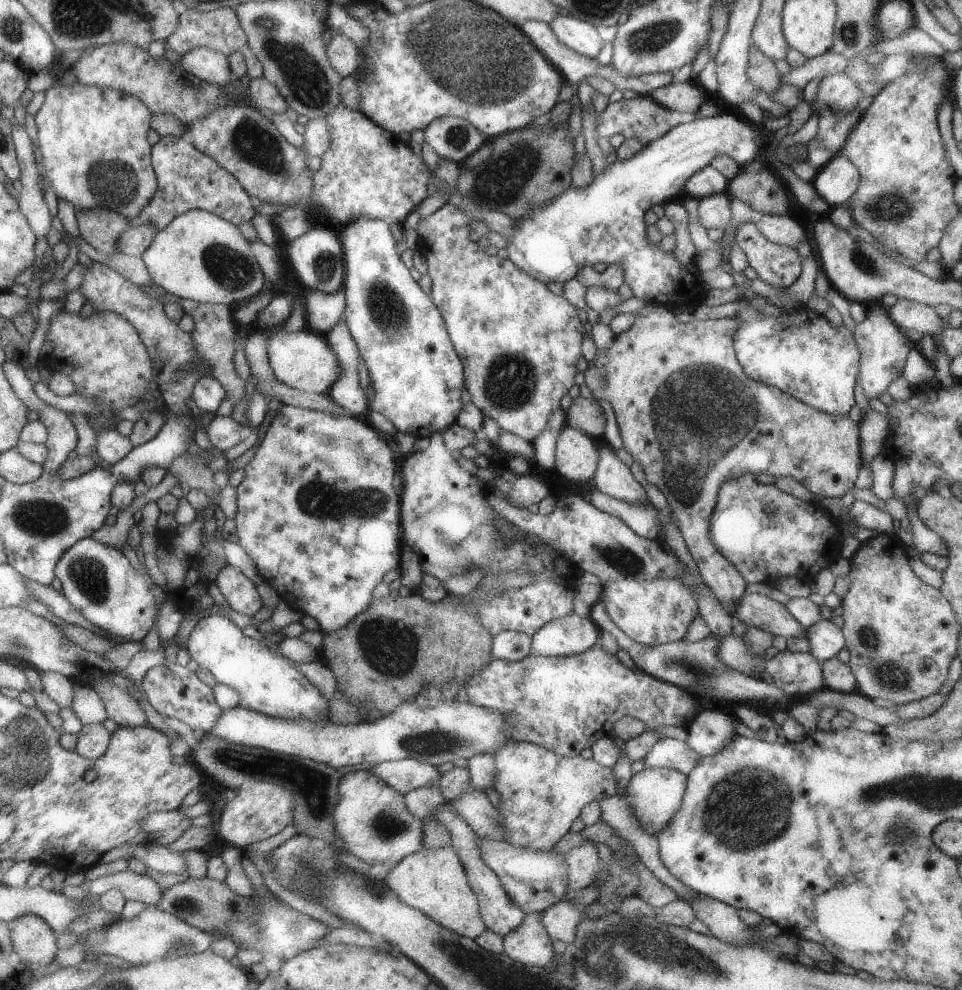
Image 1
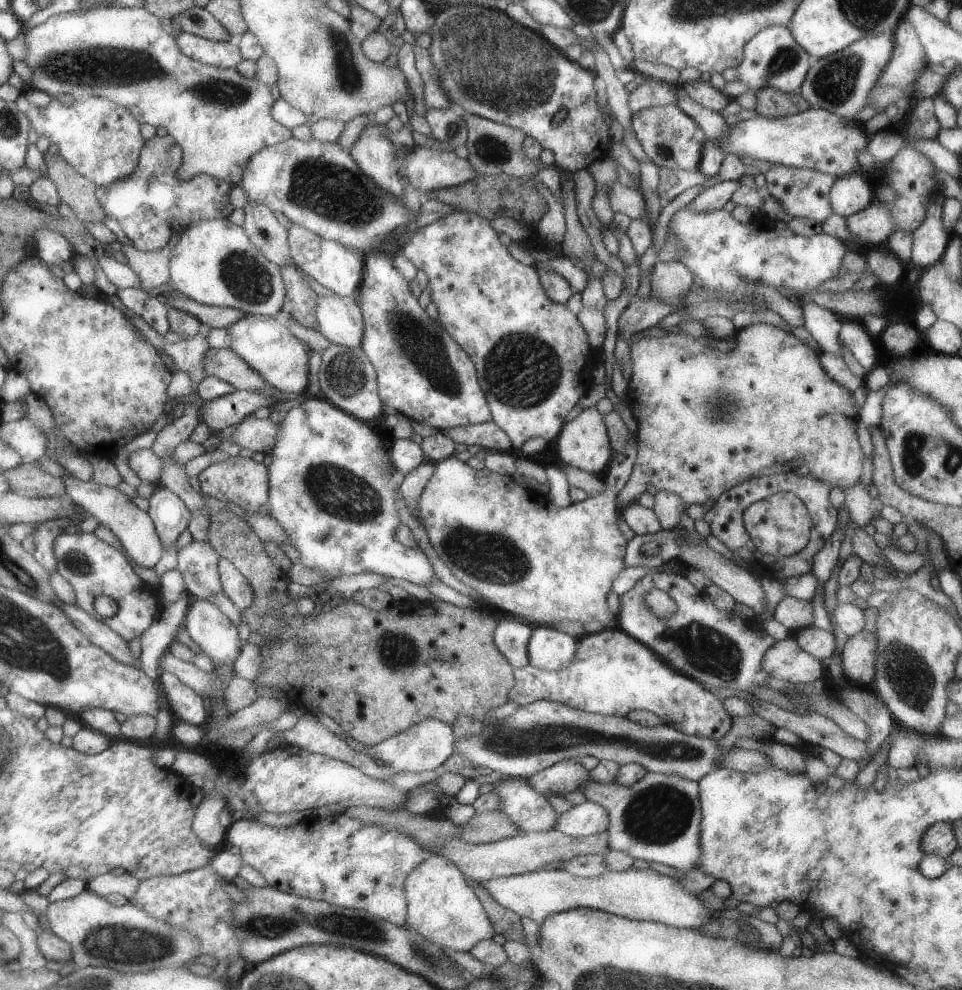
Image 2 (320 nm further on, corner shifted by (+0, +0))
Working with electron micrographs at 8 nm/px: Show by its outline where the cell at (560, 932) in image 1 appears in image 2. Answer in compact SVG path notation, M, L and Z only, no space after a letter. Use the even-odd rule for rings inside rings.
M431 854L406 877L405 891L406 926L442 949L470 952L478 942L492 939L495 934L494 927L470 882L446 857Z

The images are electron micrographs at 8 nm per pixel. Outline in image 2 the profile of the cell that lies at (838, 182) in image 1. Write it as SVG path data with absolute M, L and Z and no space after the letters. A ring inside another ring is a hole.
M862 172L839 177L830 193L833 212L847 217L867 209L875 201L872 185L873 182Z

